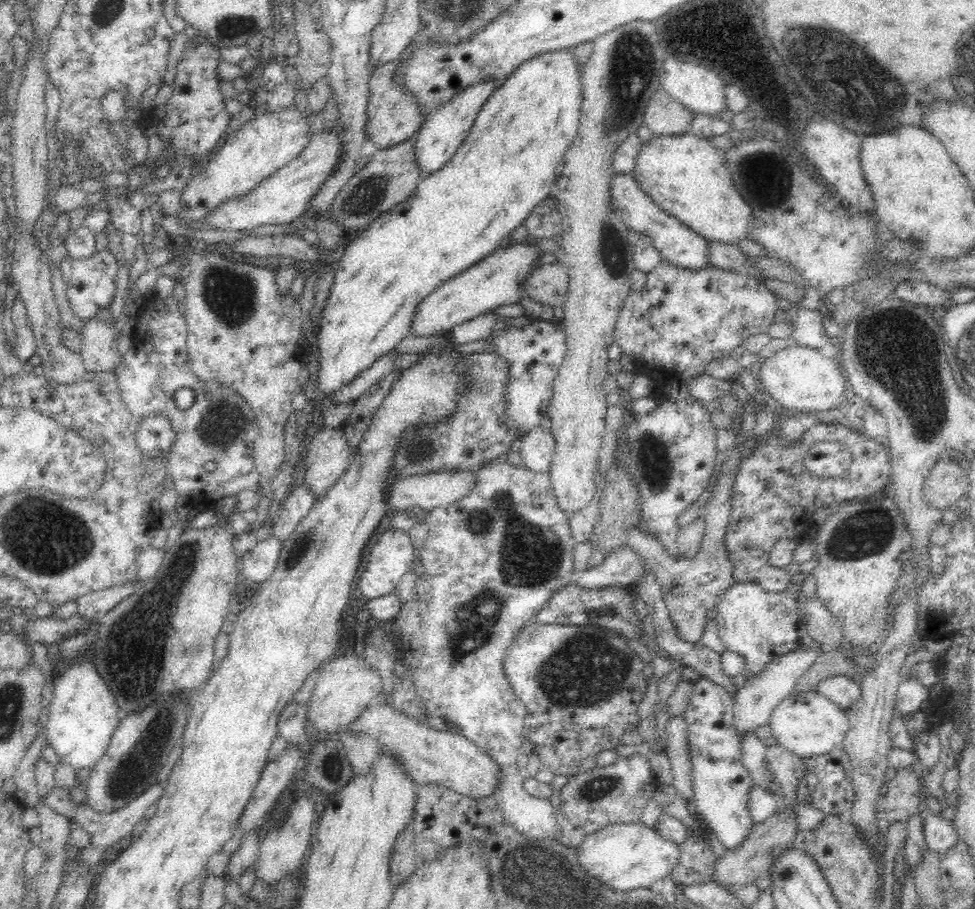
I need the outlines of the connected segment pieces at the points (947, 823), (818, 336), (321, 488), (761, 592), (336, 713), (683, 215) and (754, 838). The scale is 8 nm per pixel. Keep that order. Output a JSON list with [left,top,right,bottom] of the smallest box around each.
[[919,807,958,853],[791,305,831,350],[301,427,351,501],[714,574,818,678],[307,653,383,737],[629,132,750,244],[711,803,798,889]]

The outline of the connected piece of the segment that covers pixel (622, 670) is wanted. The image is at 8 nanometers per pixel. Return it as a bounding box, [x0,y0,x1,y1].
[501,621,647,778]

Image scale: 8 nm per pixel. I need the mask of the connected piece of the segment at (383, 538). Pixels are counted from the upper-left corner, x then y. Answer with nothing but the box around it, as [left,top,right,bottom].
[355,528,418,601]

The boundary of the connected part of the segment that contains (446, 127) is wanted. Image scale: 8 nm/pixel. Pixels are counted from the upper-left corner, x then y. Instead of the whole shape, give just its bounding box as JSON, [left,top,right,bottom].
[413,81,501,177]

